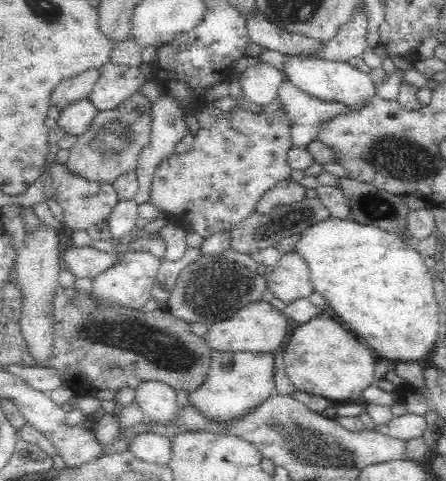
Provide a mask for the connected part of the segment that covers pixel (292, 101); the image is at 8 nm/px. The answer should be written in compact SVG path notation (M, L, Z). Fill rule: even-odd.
M283 83L278 89L277 95L280 97L280 104L284 110L286 118L292 122L289 137L291 137L291 146L307 146L311 140L315 141L318 135L318 129L324 121L329 121L332 117L337 117L342 113L357 112L359 107L348 108L337 101L323 101L298 90L292 83Z

